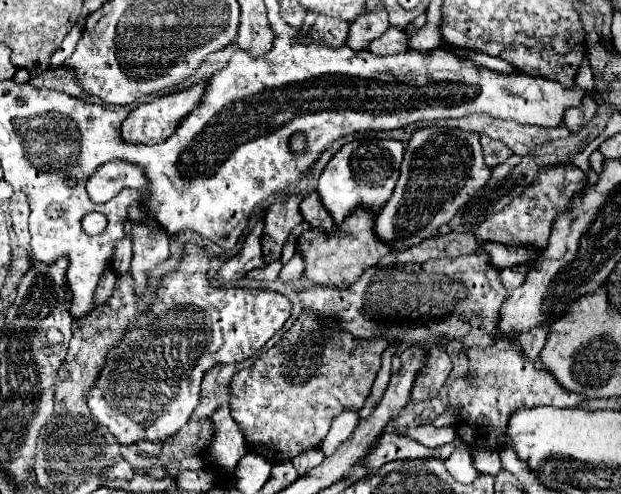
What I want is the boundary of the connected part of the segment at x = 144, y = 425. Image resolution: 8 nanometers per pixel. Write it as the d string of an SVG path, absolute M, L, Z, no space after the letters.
M195 242L185 244L185 258L175 272L169 272L163 278L163 286L157 290L159 302L145 312L133 330L127 332L127 338L119 346L109 350L107 362L89 392L89 410L91 414L105 424L115 438L125 444L147 442L165 442L191 418L193 408L199 404L199 384L203 372L217 362L241 362L255 354L265 342L287 322L291 314L291 302L285 296L275 292L261 290L219 290L211 288L205 272L209 268L209 252Z

